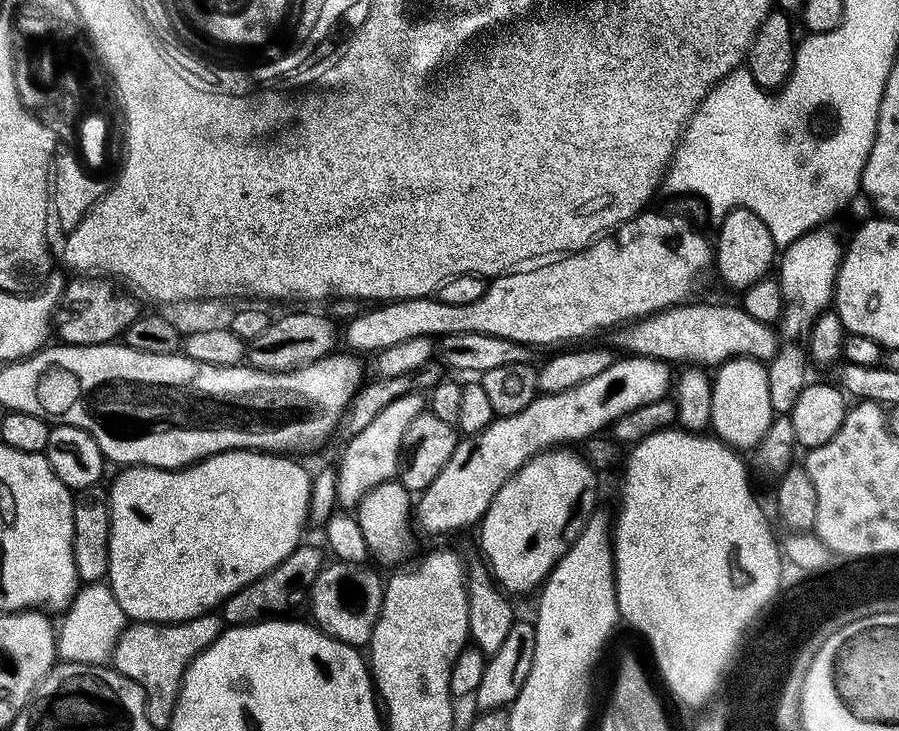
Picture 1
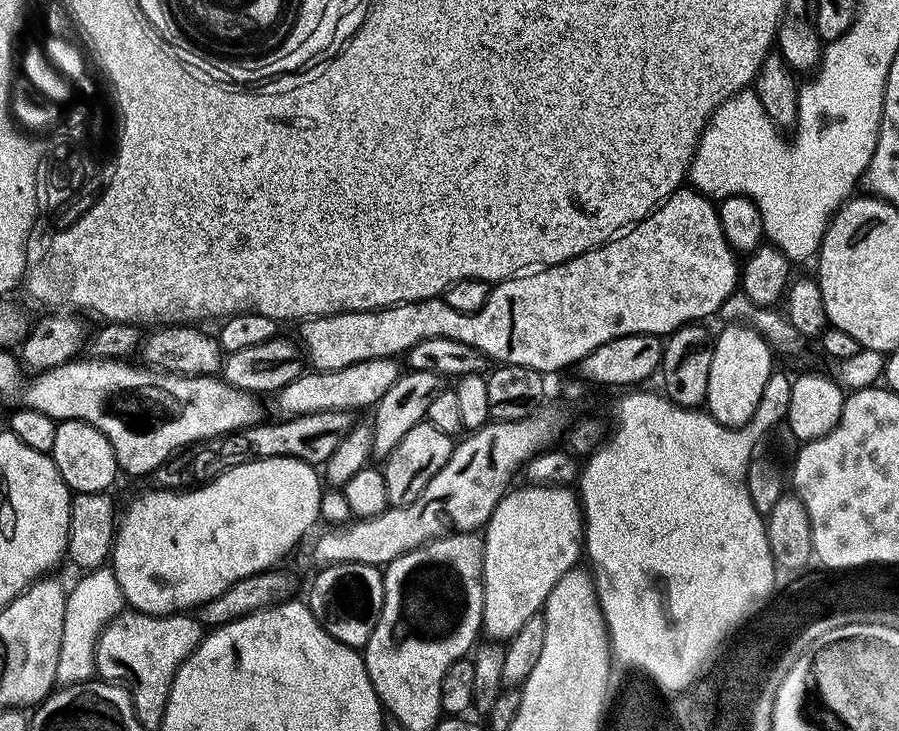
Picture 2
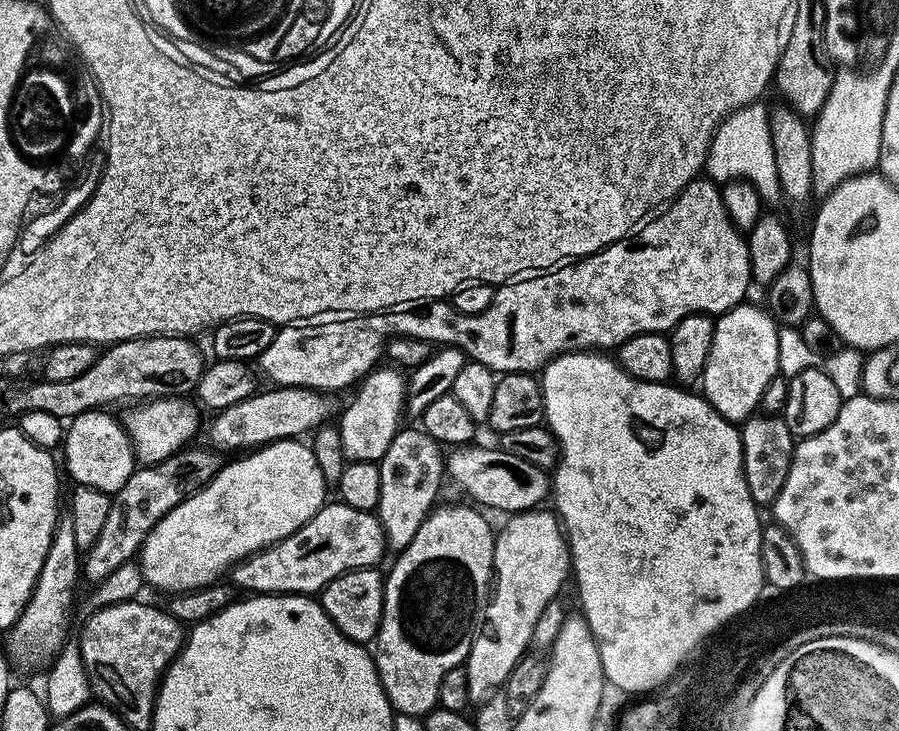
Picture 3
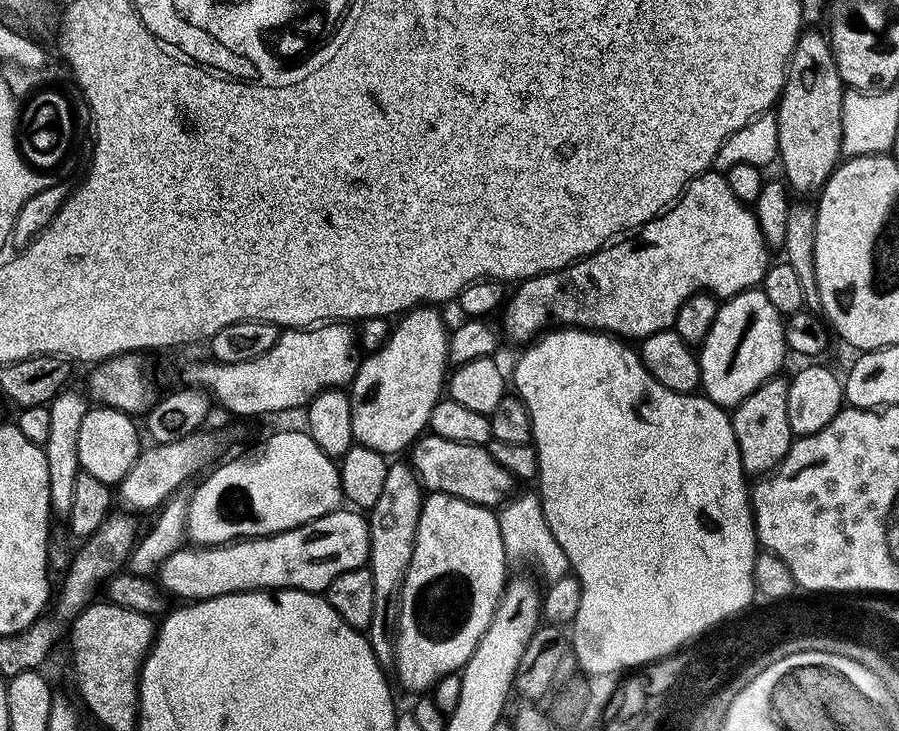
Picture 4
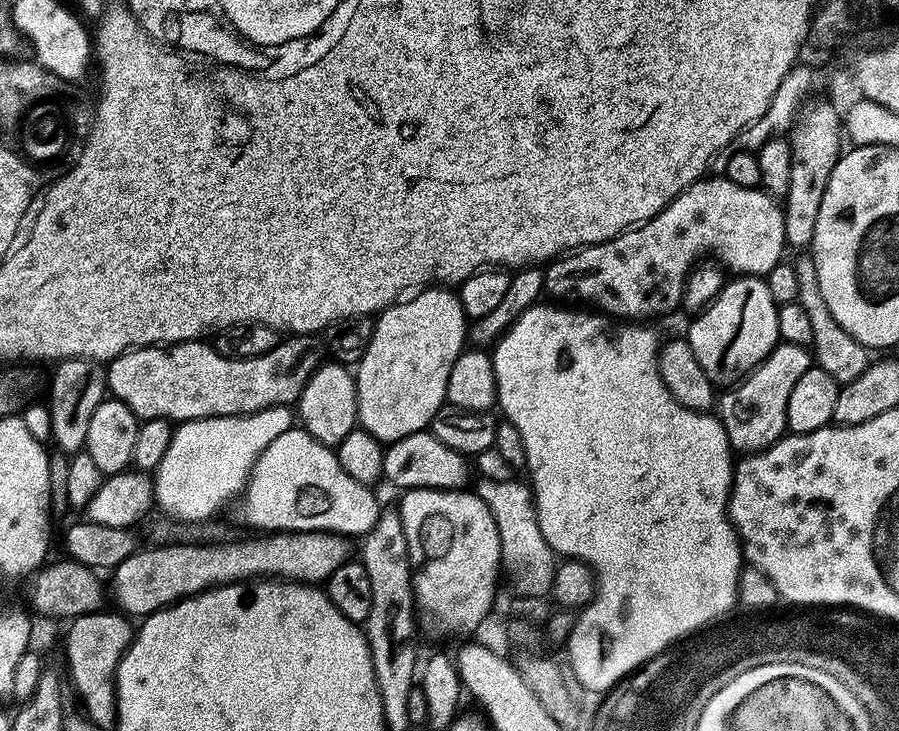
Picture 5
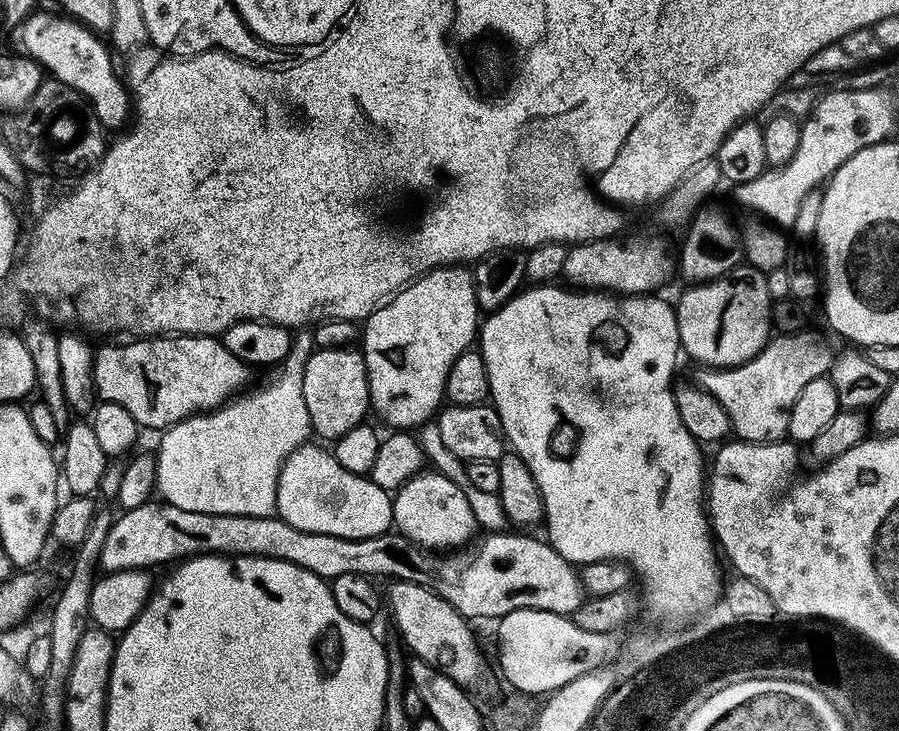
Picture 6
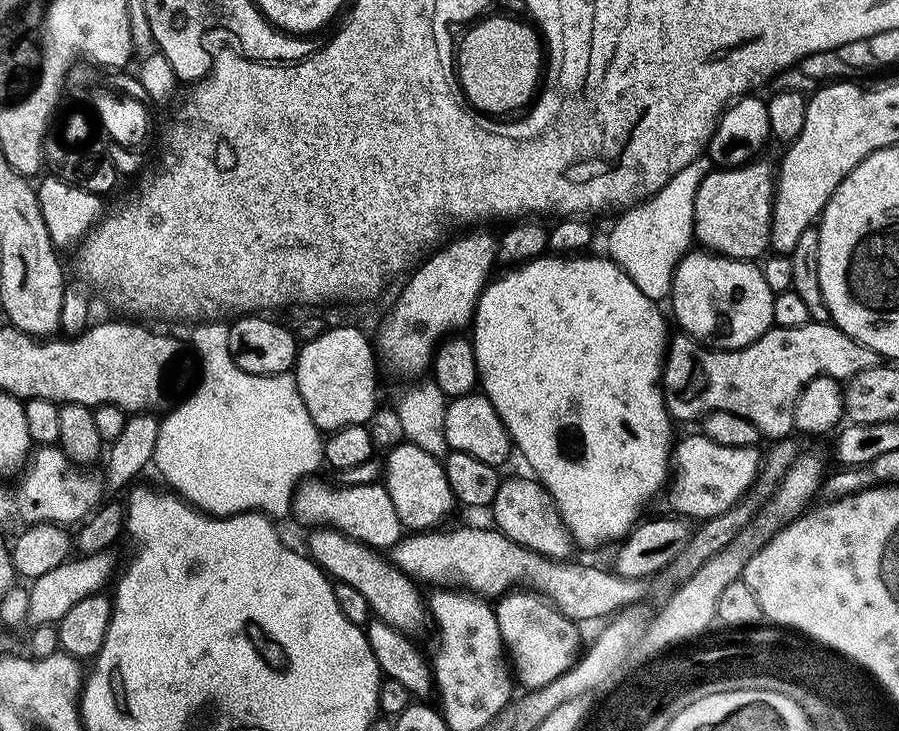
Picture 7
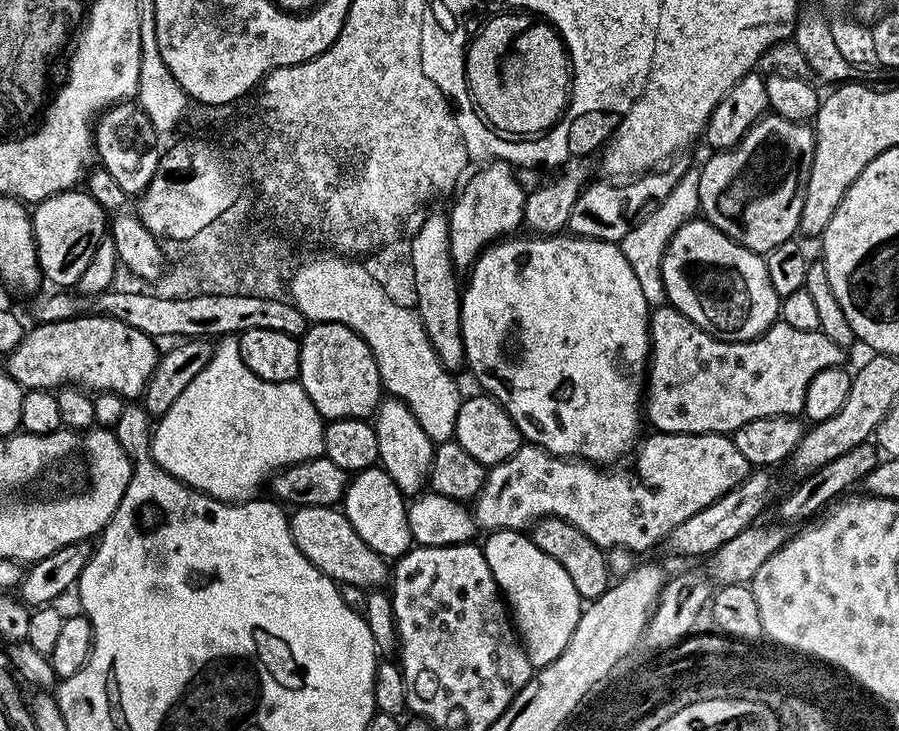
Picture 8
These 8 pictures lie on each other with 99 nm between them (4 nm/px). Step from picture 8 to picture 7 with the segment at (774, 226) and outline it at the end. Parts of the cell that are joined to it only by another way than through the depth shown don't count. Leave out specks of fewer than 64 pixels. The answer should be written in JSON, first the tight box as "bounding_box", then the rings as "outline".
{"bounding_box":[693,158,774,262],"outline":[[[757,158],[741,168],[713,170],[698,186],[693,234],[701,249],[749,262],[759,261],[769,251],[774,219],[774,164],[764,159]]]}

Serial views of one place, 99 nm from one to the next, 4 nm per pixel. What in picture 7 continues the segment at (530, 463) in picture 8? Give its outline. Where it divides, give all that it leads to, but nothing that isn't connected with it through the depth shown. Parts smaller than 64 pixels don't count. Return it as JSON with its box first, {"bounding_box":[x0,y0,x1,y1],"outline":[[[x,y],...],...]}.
{"bounding_box":[668,434,758,522],"outline":[[[697,434],[697,436],[688,436],[685,438],[684,441],[681,442],[680,445],[677,443],[675,445],[676,448],[676,481],[672,484],[672,489],[668,492],[668,504],[670,507],[673,508],[675,515],[680,518],[693,518],[692,516],[697,516],[697,521],[703,522],[707,520],[709,517],[716,516],[722,514],[728,508],[734,507],[735,504],[739,502],[739,500],[747,495],[750,491],[752,485],[756,481],[757,471],[758,471],[758,456],[756,458],[756,451],[755,447],[750,448],[735,448],[734,446],[722,446],[718,442],[714,442],[706,435]]]}

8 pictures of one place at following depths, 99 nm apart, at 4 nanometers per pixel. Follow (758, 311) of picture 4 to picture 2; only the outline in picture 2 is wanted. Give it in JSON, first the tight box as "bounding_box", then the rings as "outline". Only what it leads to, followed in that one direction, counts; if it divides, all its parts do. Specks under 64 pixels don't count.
{"bounding_box":[706,324,774,428],"outline":[[[732,324],[724,328],[715,337],[710,362],[710,386],[706,411],[709,416],[724,424],[727,428],[743,428],[756,415],[758,402],[767,379],[774,371],[774,355],[767,341],[754,327],[744,324]]]}

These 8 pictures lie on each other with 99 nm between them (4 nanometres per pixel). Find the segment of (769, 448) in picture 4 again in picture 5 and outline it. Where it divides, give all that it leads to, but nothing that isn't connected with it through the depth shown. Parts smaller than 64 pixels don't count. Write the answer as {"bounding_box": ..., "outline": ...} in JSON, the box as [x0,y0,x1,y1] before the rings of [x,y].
{"bounding_box":[718,343,813,454],"outline":[[[777,343],[771,354],[739,381],[733,396],[724,396],[721,400],[719,397],[718,419],[724,425],[728,443],[737,453],[755,454],[765,451],[785,435],[788,426],[786,402],[790,398],[790,390],[794,390],[794,382],[798,382],[798,378],[802,378],[802,374],[806,374],[806,370],[813,367],[813,364],[808,348]]]}

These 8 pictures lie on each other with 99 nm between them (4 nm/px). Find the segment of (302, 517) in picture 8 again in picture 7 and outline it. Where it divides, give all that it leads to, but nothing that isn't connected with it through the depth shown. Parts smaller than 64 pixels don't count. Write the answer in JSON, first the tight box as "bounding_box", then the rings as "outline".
{"bounding_box":[306,526,429,634],"outline":[[[316,526],[309,532],[312,533],[308,536],[306,552],[312,563],[317,564],[333,581],[354,586],[354,590],[361,591],[366,602],[370,602],[375,619],[388,623],[405,634],[415,634],[423,626],[424,619],[429,619],[426,600],[423,595],[420,597],[421,589],[417,581],[393,564],[387,555],[368,547],[360,540],[352,539],[336,528]]]}

